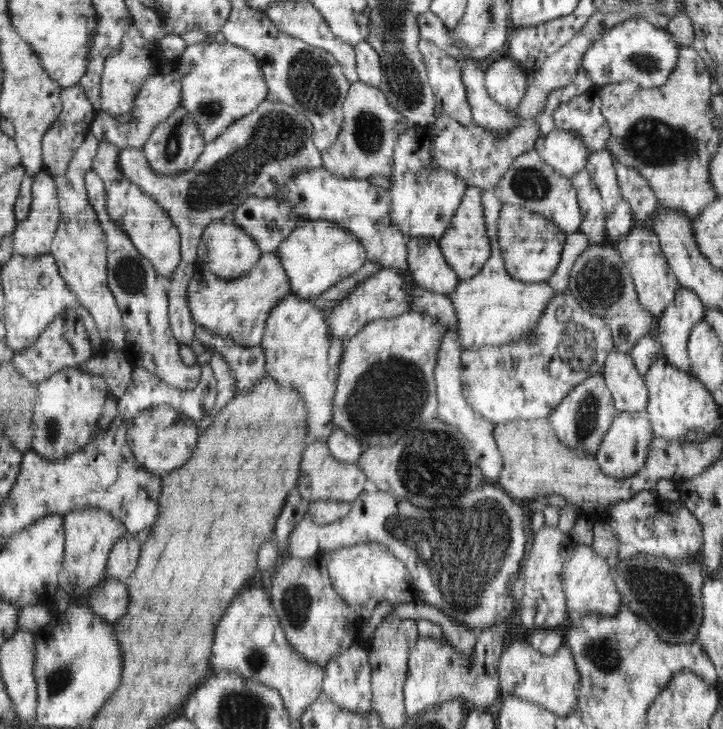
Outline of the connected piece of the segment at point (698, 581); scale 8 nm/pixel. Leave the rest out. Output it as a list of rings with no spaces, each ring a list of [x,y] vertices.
[[[637,553],[630,558],[620,559],[620,562],[611,568],[613,572],[613,578],[619,593],[621,596],[621,605],[630,606],[631,610],[639,615],[643,620],[646,620],[649,623],[649,626],[654,629],[660,635],[661,640],[664,640],[666,643],[671,644],[685,644],[692,641],[697,641],[697,634],[699,631],[700,624],[702,624],[702,586],[704,586],[704,580],[706,576],[703,574],[701,561],[698,559],[695,560],[681,560],[681,559],[669,559],[668,557],[658,556],[658,560],[654,560],[654,556],[650,554]]]

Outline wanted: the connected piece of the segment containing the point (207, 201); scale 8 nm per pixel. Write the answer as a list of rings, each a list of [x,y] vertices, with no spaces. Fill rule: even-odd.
[[[269,97],[257,110],[233,123],[223,136],[204,146],[196,165],[182,175],[160,177],[152,173],[141,149],[120,150],[118,167],[122,175],[162,205],[180,234],[181,259],[175,273],[165,277],[165,285],[171,329],[181,344],[191,347],[194,342],[197,324],[188,306],[187,288],[195,270],[199,269],[197,251],[204,228],[211,221],[233,218],[233,210],[247,198],[264,199],[278,194],[300,170],[324,167],[323,156],[314,145],[312,132],[312,124],[304,114]]]

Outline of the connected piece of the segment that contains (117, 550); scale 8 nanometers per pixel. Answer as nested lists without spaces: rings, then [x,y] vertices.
[[[127,532],[110,549],[105,568],[105,575],[125,582],[137,565],[141,544],[138,537]]]

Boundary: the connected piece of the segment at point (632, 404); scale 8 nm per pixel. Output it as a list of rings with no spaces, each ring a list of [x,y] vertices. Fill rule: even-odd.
[[[610,351],[605,358],[602,376],[614,397],[616,410],[628,413],[645,412],[648,400],[646,380],[637,371],[629,353]]]

